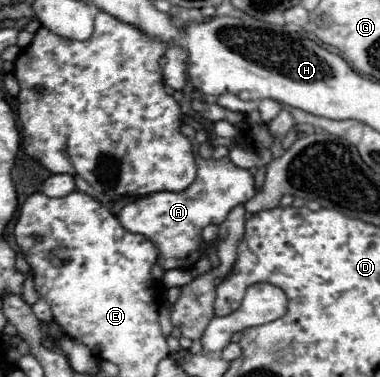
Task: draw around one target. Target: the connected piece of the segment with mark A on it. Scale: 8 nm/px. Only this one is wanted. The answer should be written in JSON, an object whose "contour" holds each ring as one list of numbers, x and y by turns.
{"contour":[[227,156,221,160,199,158,197,178,187,190,141,196,127,204,117,218,125,230,143,234,153,240,153,244,159,248,157,262,161,268,189,268,201,256,199,244,203,242,203,228,207,224,221,224,235,206,245,204,255,194,257,190,253,188,253,176,249,170,237,168]]}

